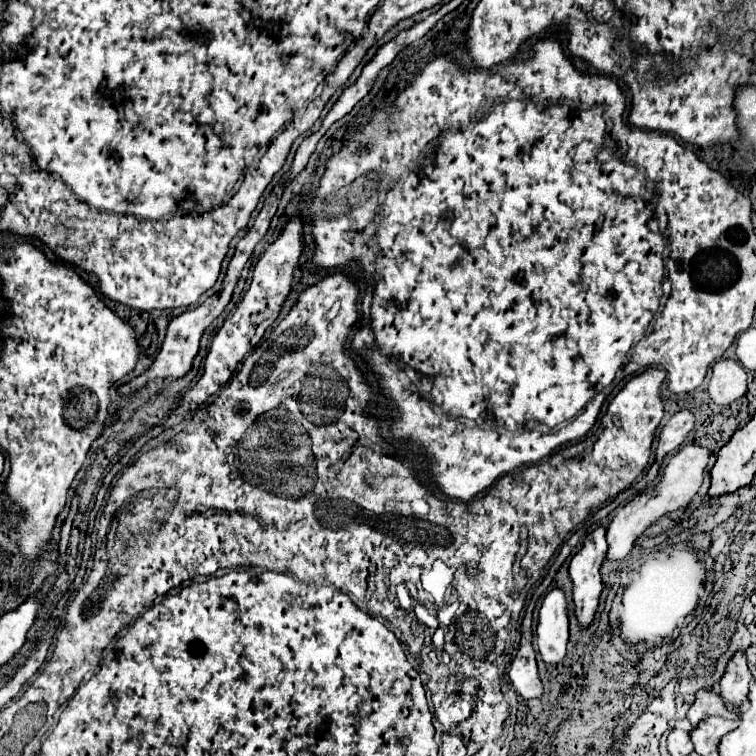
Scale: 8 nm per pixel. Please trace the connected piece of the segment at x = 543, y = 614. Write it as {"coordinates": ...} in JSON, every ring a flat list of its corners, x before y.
{"coordinates":[[553,587,543,599,537,623,537,645,545,663,559,663,569,641,569,615,563,589]]}

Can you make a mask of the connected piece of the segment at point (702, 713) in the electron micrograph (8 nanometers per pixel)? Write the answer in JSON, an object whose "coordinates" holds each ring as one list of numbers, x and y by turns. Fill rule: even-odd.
{"coordinates":[[701,689,695,695,695,703,691,705,691,709,687,711,687,719,691,721,691,725,695,727,701,719,711,717,711,715,719,715,723,719,737,719,739,711,727,709,723,697,719,693,715,693,713,689]]}

